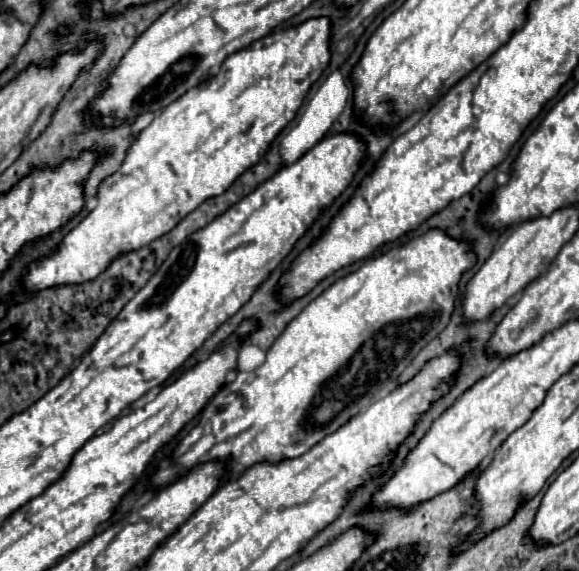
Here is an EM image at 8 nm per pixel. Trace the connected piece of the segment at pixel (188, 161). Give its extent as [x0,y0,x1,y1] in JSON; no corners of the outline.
[26,16,332,290]

